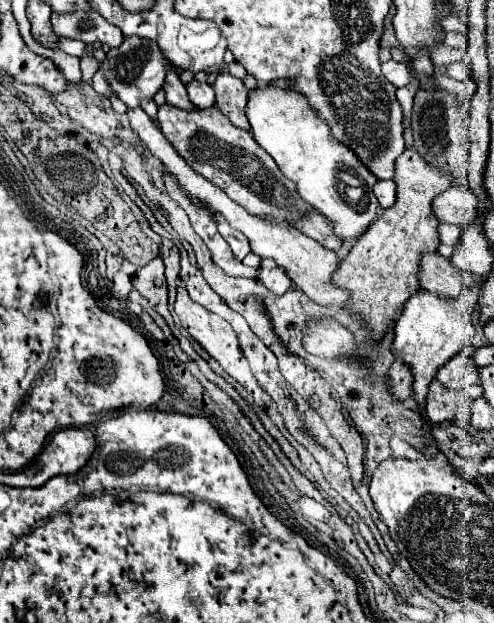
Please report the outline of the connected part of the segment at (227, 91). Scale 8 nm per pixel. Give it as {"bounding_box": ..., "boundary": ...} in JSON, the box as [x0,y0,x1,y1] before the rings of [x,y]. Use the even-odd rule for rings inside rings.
{"bounding_box":[212,73,250,131],"boundary":[[[220,73],[212,87],[216,93],[216,107],[220,109],[220,113],[228,117],[234,127],[250,131],[250,123],[244,113],[248,103],[248,89],[244,87],[242,79],[232,77],[230,73]]]}

